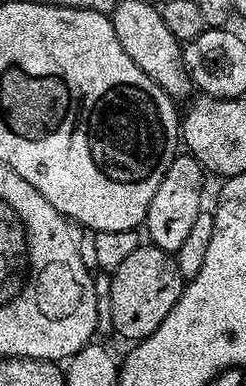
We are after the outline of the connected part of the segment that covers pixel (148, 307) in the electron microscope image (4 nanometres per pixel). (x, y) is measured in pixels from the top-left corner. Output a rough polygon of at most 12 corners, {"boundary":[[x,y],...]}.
{"boundary":[[139,244],[111,276],[114,333],[143,341],[180,299],[171,254]]}

